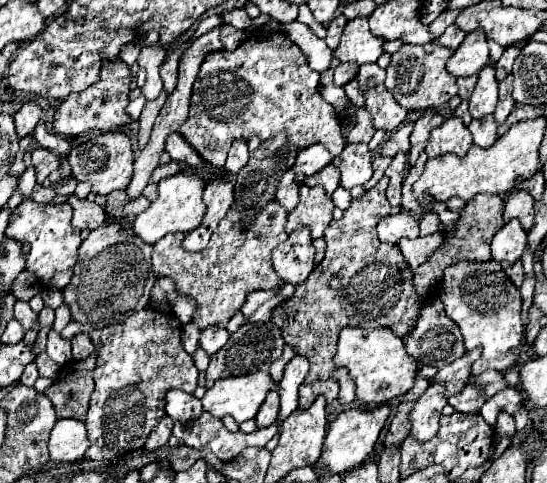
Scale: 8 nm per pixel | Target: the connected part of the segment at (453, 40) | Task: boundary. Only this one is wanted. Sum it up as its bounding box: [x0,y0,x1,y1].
[437,25,465,49]

